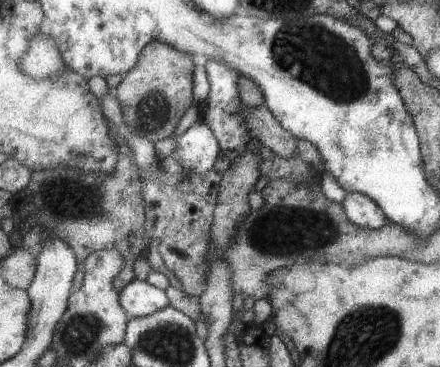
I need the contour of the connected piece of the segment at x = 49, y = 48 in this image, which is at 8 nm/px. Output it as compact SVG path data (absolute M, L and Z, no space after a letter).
M45 32L33 37L29 51L21 57L21 67L35 79L52 79L65 69L65 65L55 39Z

